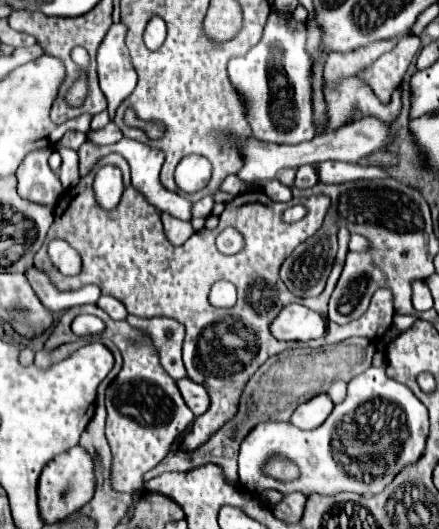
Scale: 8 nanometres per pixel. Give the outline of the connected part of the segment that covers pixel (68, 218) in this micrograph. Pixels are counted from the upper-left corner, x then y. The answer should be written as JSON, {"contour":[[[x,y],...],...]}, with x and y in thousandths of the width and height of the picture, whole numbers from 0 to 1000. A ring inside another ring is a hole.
{"contour":[[[248,291],[228,299],[210,323],[182,336],[182,344],[169,355],[155,355],[146,367],[150,371],[128,397],[137,405],[128,405],[128,416],[109,439],[109,454],[137,450],[150,454],[169,473],[178,473],[187,484],[187,514],[164,526],[141,522],[114,499],[105,465],[82,476],[77,503],[105,514],[132,548],[173,548],[187,537],[223,537],[232,544],[232,556],[260,560],[282,571],[292,594],[310,594],[319,601],[383,597],[424,616],[419,692],[428,699],[428,715],[474,737],[478,771],[469,783],[451,786],[437,813],[428,813],[419,836],[410,839],[419,851],[442,851],[465,839],[478,820],[487,820],[519,790],[538,783],[560,715],[569,715],[588,699],[588,692],[610,681],[610,673],[679,654],[679,647],[633,647],[615,631],[620,597],[633,594],[633,586],[606,586],[606,594],[588,594],[588,586],[574,586],[565,578],[642,582],[656,575],[688,575],[715,590],[729,590],[738,601],[747,594],[747,567],[774,526],[793,476],[797,439],[788,431],[770,435],[765,495],[747,526],[743,548],[724,563],[674,563],[633,522],[647,488],[683,457],[697,456],[733,431],[752,393],[747,371],[683,371],[665,382],[642,386],[610,378],[597,359],[556,363],[556,371],[542,371],[510,393],[510,401],[501,405],[501,420],[487,435],[442,439],[424,461],[392,465],[374,442],[364,401],[351,389],[337,389],[337,382],[328,382],[328,371],[319,371],[319,363],[301,355],[296,316],[276,293]],[[241,310],[260,310],[278,321],[287,352],[278,382],[255,401],[237,401],[219,386],[210,363],[214,329]],[[679,382],[702,389],[702,405],[679,420],[647,420],[647,397]],[[519,427],[538,431],[556,450],[556,469],[533,484],[501,480],[492,469],[497,442]],[[497,529],[524,529],[528,537],[538,537],[542,571],[528,582],[487,582],[474,571],[478,544]]]}

